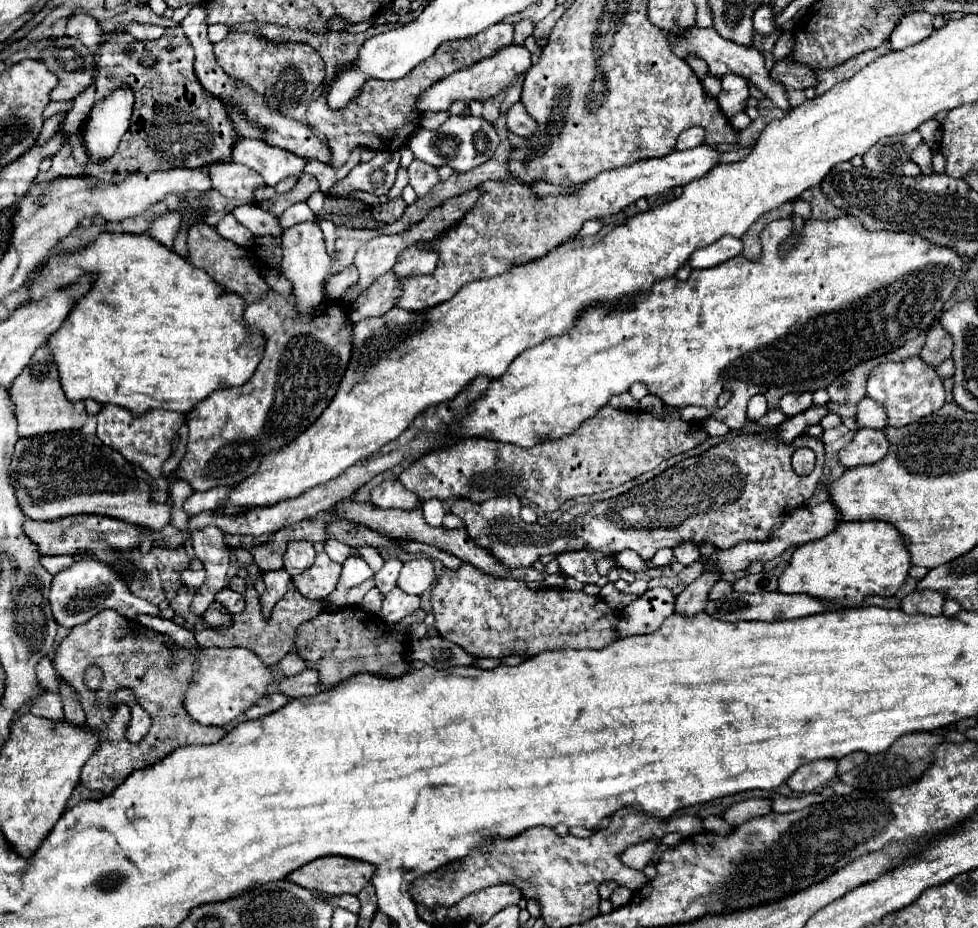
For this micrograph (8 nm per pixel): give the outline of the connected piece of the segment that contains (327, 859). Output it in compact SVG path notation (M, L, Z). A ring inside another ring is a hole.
M324 856L294 870L288 880L318 892L322 898L330 898L340 894L358 894L372 876L374 868L368 862L344 856Z

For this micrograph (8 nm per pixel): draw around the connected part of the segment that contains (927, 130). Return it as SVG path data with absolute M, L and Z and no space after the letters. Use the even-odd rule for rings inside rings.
M928 120L924 122L924 126L918 128L918 132L922 134L924 142L932 148L932 150L938 150L940 148L940 138L942 138L942 128L940 128L940 122L938 120Z

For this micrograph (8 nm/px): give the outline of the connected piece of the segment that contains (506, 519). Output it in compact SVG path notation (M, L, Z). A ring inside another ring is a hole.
M764 430L758 434L742 432L728 436L726 440L718 442L700 456L686 458L674 464L666 472L628 490L626 494L620 494L604 502L576 504L548 526L526 524L520 518L520 500L512 494L498 496L480 504L472 500L456 500L450 512L462 518L472 542L476 542L480 548L488 548L488 552L498 562L502 562L504 568L528 568L544 554L562 554L566 550L584 550L584 548L592 552L602 552L606 556L616 556L622 550L634 550L642 560L650 560L660 548L674 548L682 542L692 542L696 546L700 546L702 542L710 542L716 548L728 550L740 540L766 540L768 534L774 532L780 518L784 518L798 506L804 506L816 490L824 462L824 444L814 436L800 436L796 438L796 442L784 444L772 430ZM782 446L802 446L815 451L816 466L812 474L796 476L796 472L792 470L792 450Z

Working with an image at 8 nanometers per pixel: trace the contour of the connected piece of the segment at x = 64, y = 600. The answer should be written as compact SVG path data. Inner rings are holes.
M76 562L70 568L58 572L52 580L50 590L50 606L56 622L64 628L74 628L78 624L88 622L92 616L96 616L100 610L104 610L110 604L118 614L126 618L134 618L142 610L142 600L138 600L134 594L130 594L128 586L120 576L108 568L108 564L82 564Z

